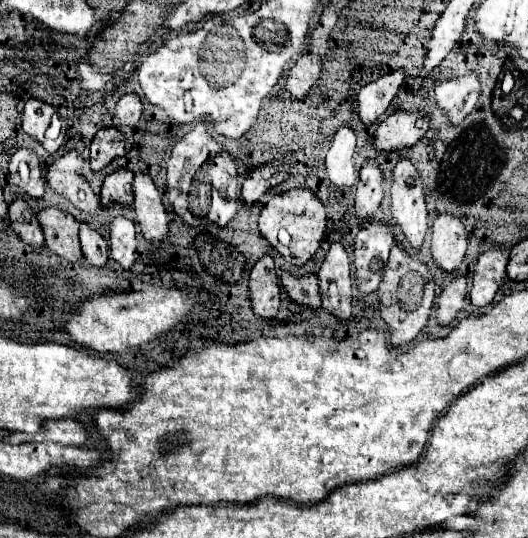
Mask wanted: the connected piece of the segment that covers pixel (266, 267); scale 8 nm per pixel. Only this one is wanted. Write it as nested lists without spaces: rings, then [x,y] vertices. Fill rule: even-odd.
[[[263,255],[251,269],[249,289],[253,311],[261,317],[275,317],[281,303],[281,287],[271,255]]]

